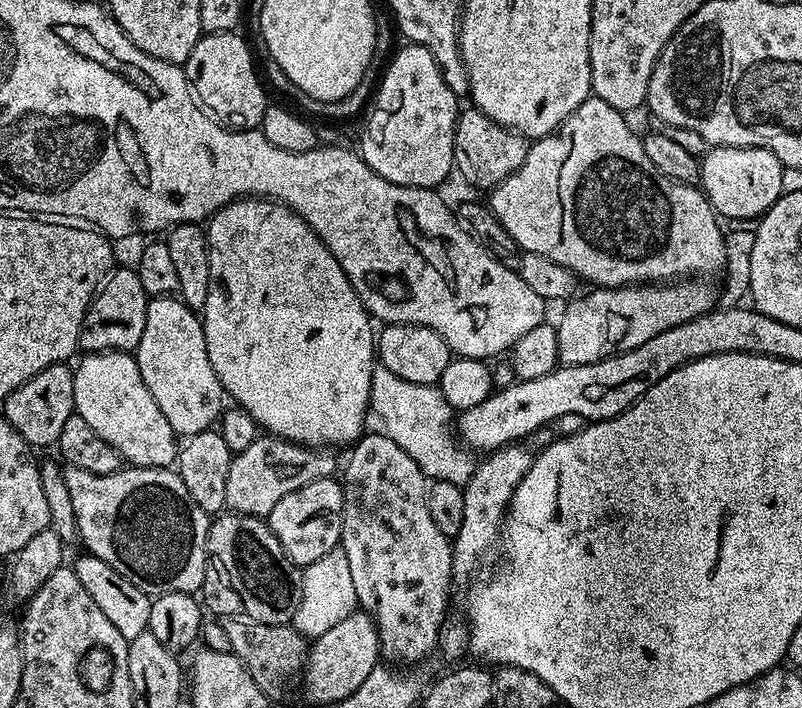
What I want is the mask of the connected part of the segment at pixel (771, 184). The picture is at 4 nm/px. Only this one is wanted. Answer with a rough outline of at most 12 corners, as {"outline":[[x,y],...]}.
{"outline":[[709,147],[698,184],[728,220],[764,215],[785,191],[765,148]]}

